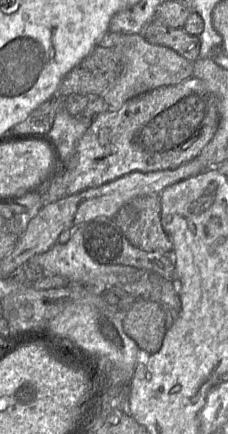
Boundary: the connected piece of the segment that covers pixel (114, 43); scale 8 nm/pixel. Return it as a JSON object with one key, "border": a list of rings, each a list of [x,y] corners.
{"border":[[[108,31],[98,44],[103,47],[120,48],[123,54],[123,72],[115,85],[102,97],[109,110],[117,110],[128,100],[150,90],[179,84],[193,76],[193,63],[164,46],[151,44],[142,34],[121,34]]]}

